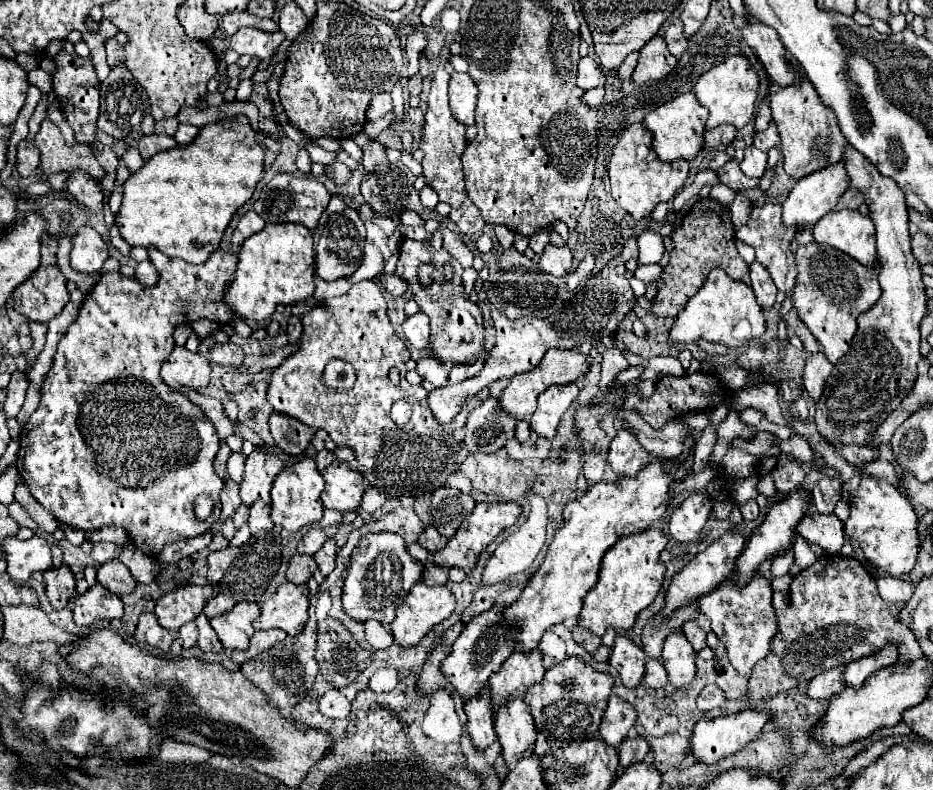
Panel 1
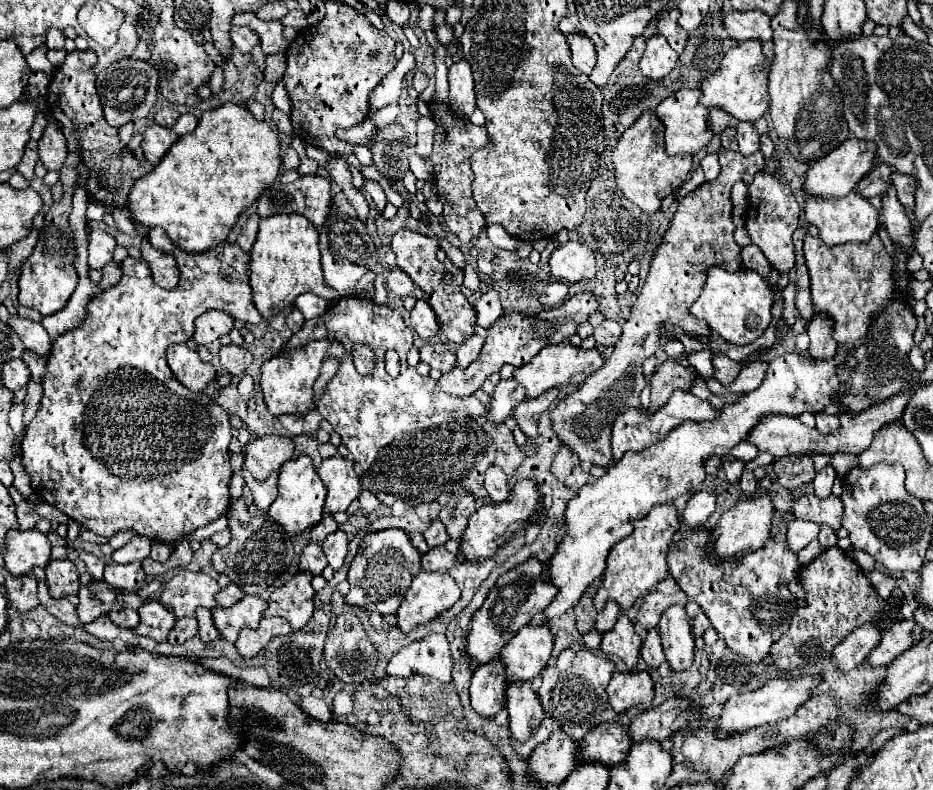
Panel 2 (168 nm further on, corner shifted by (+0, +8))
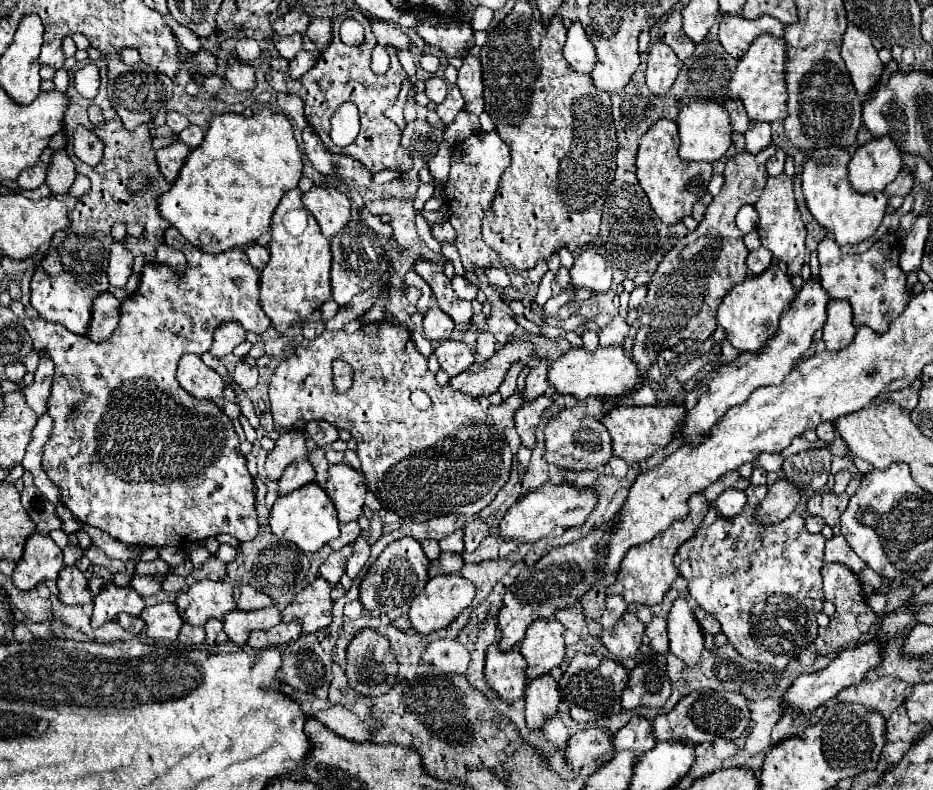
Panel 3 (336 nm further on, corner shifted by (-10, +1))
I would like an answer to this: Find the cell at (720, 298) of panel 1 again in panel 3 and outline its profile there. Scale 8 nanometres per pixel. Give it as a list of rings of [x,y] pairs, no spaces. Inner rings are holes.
[[[772,265],[768,269],[770,271],[764,271],[756,277],[748,277],[744,283],[734,285],[718,307],[716,319],[726,329],[726,339],[738,351],[758,351],[762,345],[766,345],[778,329],[780,315],[788,309],[792,297],[796,297],[790,277],[778,265]]]

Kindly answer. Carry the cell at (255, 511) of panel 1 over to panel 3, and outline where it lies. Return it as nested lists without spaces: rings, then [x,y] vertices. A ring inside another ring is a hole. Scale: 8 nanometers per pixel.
[[[298,459],[298,461],[292,463],[290,467],[286,467],[282,479],[278,481],[278,485],[280,485],[278,495],[288,495],[290,491],[312,483],[314,477],[316,477],[316,473],[314,473],[312,463],[310,463],[308,459]]]

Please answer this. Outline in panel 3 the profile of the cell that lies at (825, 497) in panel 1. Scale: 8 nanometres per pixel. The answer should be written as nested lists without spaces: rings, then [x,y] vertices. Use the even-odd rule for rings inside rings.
[[[842,469],[842,471],[838,471],[836,475],[834,475],[834,493],[844,493],[844,489],[846,489],[846,485],[848,485],[848,481],[850,481],[850,471],[846,471],[846,469]]]

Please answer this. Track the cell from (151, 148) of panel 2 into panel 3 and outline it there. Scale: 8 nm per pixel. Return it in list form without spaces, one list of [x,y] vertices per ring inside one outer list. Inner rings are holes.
[[[182,141],[180,143],[174,143],[174,145],[168,145],[160,151],[156,151],[156,161],[158,161],[158,167],[162,171],[162,175],[166,177],[168,183],[174,183],[186,157],[190,153],[190,147],[184,145]]]

